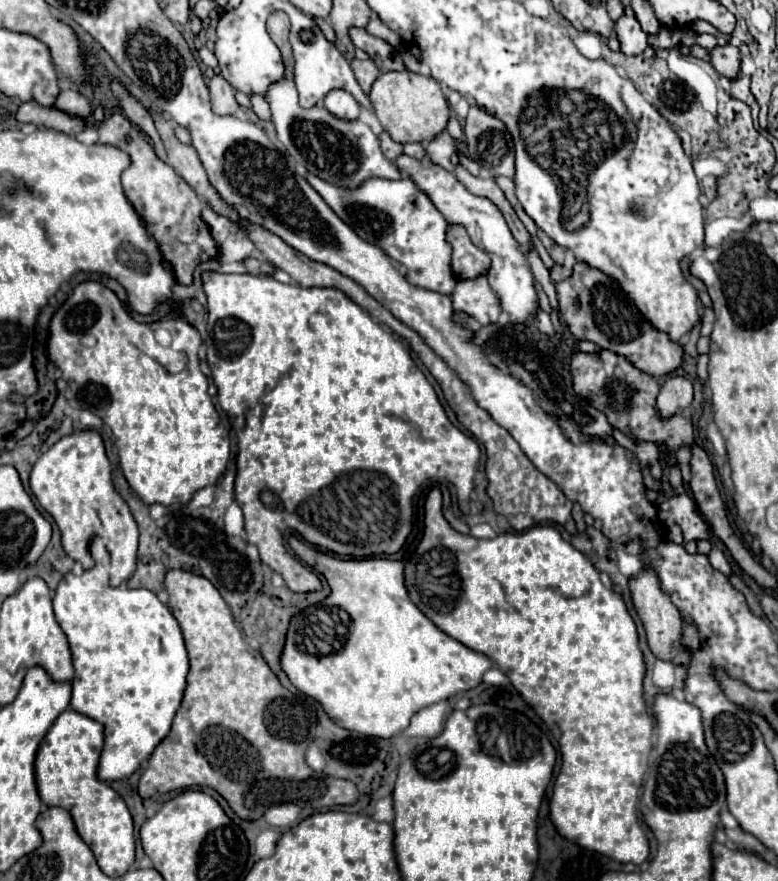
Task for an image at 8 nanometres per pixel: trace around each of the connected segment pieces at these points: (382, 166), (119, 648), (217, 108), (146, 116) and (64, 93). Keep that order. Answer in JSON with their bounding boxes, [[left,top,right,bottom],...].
[[267,12,401,190],[53,538,189,782],[209,76,239,116],[111,82,167,160],[55,90,91,118]]

